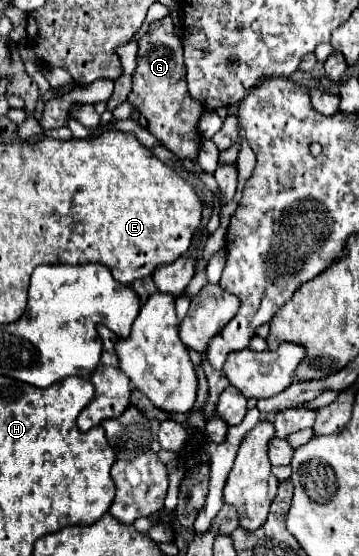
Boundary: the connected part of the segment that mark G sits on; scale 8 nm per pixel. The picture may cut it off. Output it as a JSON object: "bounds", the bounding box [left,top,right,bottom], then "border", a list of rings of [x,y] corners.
{"bounds":[129,17,205,161],"border":[[[165,17],[153,23],[145,37],[139,39],[137,71],[133,75],[133,89],[129,93],[129,103],[133,103],[139,113],[147,119],[147,129],[167,147],[175,157],[197,161],[201,139],[197,133],[199,115],[205,111],[203,105],[197,105],[189,97],[185,85],[185,67],[181,57],[181,39],[173,33],[175,25],[171,17]]]}

